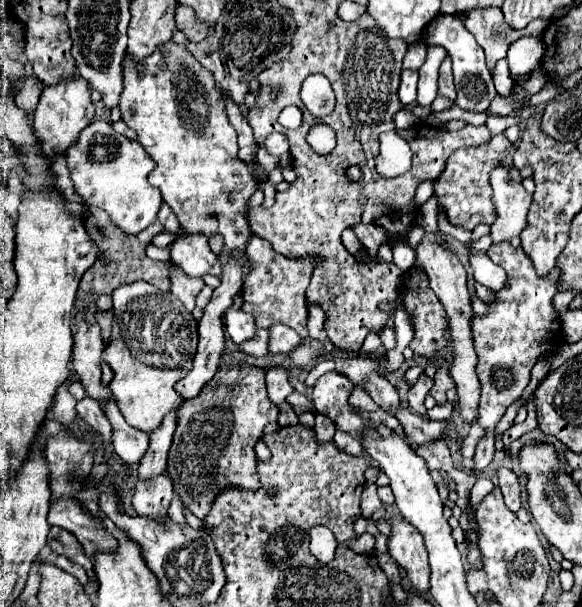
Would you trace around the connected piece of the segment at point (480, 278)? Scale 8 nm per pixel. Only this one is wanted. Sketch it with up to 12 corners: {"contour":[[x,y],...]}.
{"contour":[[487,254],[469,256],[475,282],[505,288],[505,270]]}

